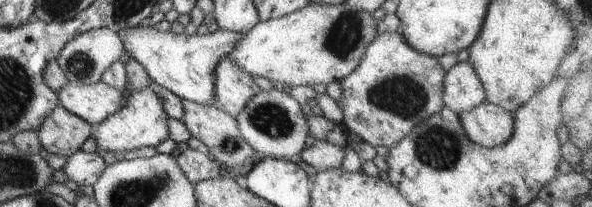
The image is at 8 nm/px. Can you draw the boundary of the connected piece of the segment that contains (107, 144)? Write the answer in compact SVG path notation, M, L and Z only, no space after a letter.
M151 86L138 90L129 89L126 92L124 106L105 121L101 121L91 138L94 138L97 148L111 153L129 153L140 147L155 148L169 138L167 117L168 113L163 109L159 95L151 89Z

